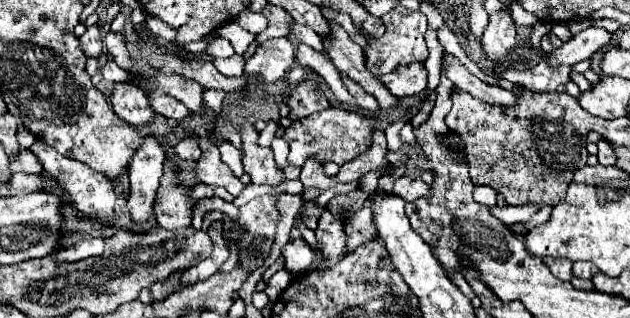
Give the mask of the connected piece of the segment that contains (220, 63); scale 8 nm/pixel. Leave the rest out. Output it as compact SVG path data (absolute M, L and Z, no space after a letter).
M234 54L227 58L216 58L213 64L221 74L227 77L239 77L244 73L243 55Z

